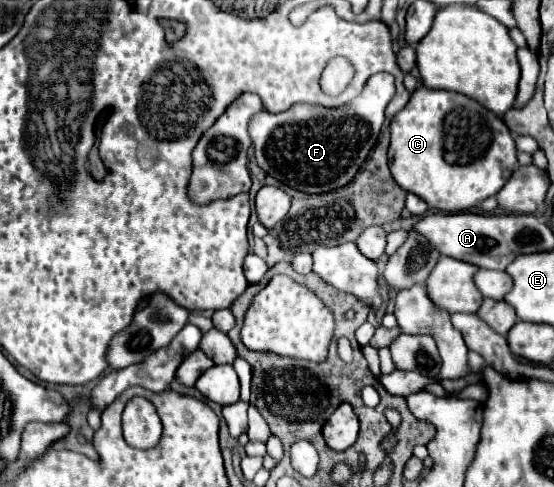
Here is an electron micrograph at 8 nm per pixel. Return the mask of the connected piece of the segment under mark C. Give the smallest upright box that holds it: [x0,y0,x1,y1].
[389,84,517,212]

